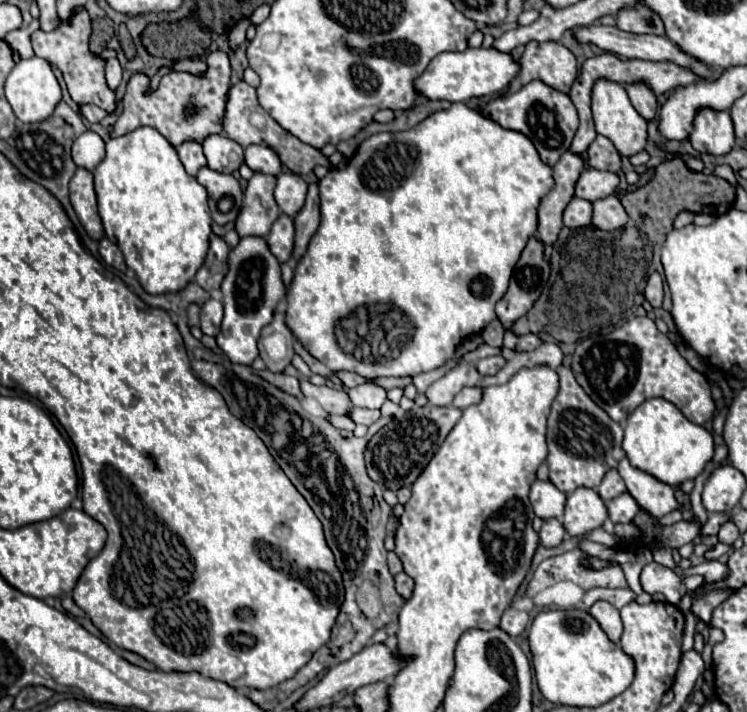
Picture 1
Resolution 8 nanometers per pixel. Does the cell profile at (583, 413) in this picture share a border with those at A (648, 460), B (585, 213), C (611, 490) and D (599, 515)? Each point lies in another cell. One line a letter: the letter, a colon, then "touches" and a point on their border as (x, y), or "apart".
A: touches (622, 440)
B: apart
C: touches (604, 475)
D: touches (582, 487)

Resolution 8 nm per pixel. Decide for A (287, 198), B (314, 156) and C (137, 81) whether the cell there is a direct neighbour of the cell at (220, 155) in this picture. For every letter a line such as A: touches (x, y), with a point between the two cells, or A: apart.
A: apart
B: touches (234, 140)
C: touches (211, 135)

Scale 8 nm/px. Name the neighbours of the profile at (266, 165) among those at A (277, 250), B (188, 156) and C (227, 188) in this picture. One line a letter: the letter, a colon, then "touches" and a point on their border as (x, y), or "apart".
A: apart
B: apart
C: apart

